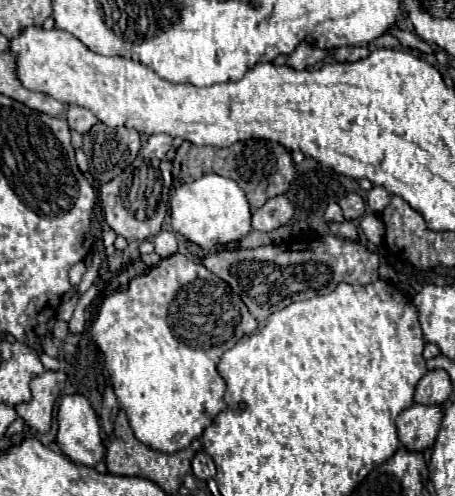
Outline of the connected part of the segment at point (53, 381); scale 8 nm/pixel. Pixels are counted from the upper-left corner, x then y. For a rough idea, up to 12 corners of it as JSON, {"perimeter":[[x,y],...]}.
{"perimeter":[[64,372],[30,382],[32,400],[16,406],[18,418],[40,434],[52,426],[52,408]]}

